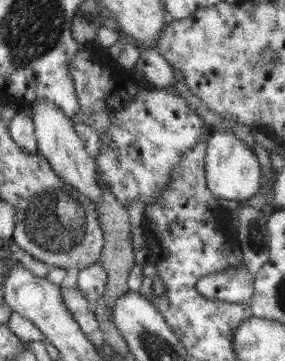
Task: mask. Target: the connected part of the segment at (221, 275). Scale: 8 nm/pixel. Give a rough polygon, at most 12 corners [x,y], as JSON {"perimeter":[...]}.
{"perimeter":[[243,264],[196,282],[206,298],[246,304],[254,278]]}

